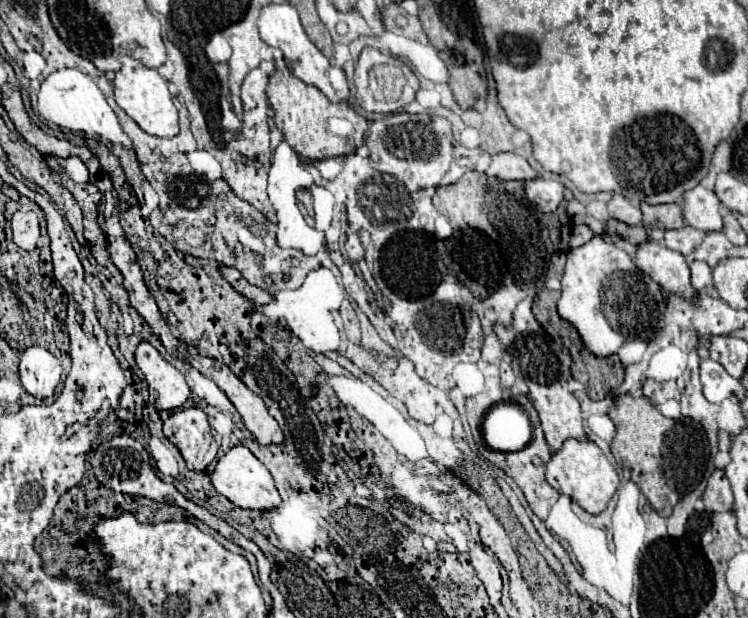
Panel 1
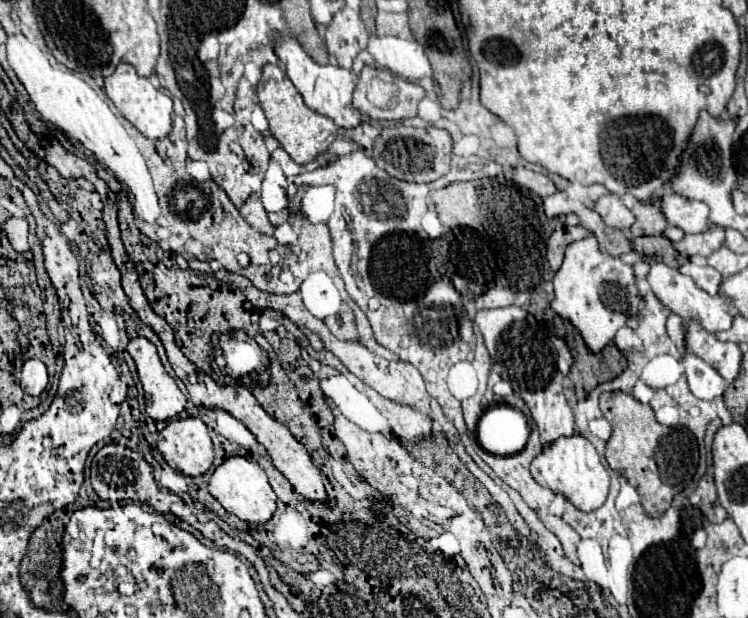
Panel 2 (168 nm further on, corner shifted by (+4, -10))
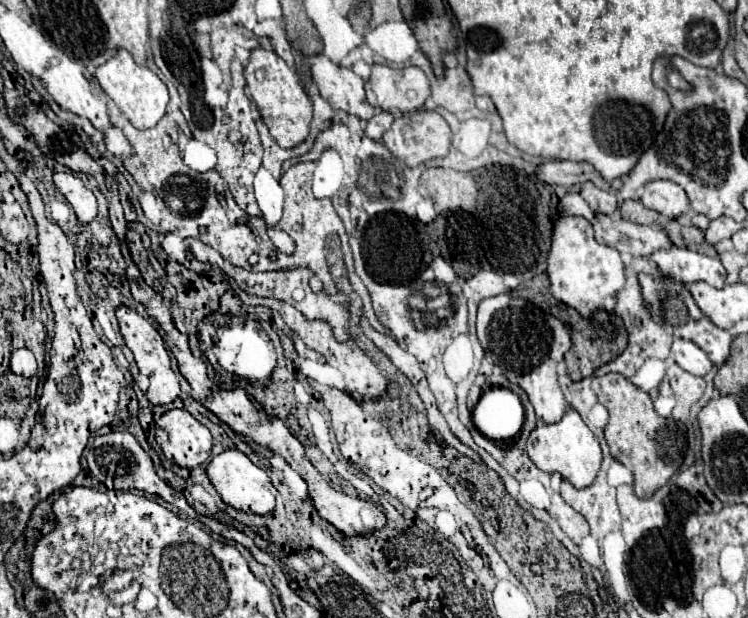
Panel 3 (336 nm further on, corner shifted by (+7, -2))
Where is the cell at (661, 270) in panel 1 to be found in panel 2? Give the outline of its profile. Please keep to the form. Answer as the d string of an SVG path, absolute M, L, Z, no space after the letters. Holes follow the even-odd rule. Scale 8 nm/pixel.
M652 264L652 268L650 268L650 274L648 274L648 282L650 282L650 286L652 286L652 290L654 290L654 294L660 298L660 302L668 308L668 310L672 310L672 312L676 312L678 316L682 316L682 318L692 318L692 320L698 320L700 324L702 324L702 328L706 328L708 332L720 332L720 330L728 330L730 326L732 326L732 312L730 312L730 308L732 308L732 302L730 302L730 298L726 298L726 296L710 296L710 294L706 294L704 290L700 290L696 284L694 284L694 280L690 278L690 276L684 276L684 274L680 274L676 268L670 268L670 266L666 266L666 264Z

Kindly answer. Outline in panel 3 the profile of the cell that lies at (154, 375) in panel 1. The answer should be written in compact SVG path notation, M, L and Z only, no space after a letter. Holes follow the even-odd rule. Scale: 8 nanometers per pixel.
M119 306L117 320L119 320L119 330L121 330L123 338L125 338L125 344L127 344L127 348L135 356L137 368L141 370L141 374L145 374L149 378L149 390L147 390L149 402L155 404L155 406L171 404L179 396L181 388L179 388L179 380L175 376L175 372L171 370L169 354L165 350L165 344L163 344L161 334L155 330L155 326L151 322L147 322L143 316L139 316L135 310L131 310L127 306Z

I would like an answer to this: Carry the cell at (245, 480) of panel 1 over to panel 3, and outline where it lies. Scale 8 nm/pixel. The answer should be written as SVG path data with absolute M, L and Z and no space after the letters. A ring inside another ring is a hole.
M225 450L219 456L215 456L209 466L207 466L207 476L219 496L223 498L225 504L233 506L235 510L241 512L251 512L251 514L269 514L275 508L275 494L277 490L273 488L269 476L265 470L255 466L243 452L239 450Z

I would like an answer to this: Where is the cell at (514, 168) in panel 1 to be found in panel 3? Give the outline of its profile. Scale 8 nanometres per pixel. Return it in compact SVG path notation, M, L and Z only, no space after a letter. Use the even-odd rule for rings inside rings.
M551 160L551 162L543 162L537 166L535 170L537 180L549 184L549 186L573 186L573 184L583 184L583 182L593 182L595 186L599 186L601 190L611 190L611 186L597 174L597 170L587 164L587 162L559 162L559 160Z

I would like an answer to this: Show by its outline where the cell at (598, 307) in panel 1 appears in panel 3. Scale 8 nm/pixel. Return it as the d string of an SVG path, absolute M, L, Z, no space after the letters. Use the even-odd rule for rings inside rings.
M561 216L555 224L553 230L553 246L547 258L547 276L549 276L549 292L553 298L557 298L559 302L575 308L583 318L591 318L595 310L603 310L605 300L609 296L617 296L617 292L625 286L625 266L621 262L621 256L617 250L611 250L609 246L603 246L599 242L595 242L593 238L593 228L585 218L579 216Z

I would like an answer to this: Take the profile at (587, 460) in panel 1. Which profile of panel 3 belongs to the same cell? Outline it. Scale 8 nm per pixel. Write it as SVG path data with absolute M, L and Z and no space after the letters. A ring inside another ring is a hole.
M569 410L557 424L539 424L527 440L527 454L539 470L549 474L559 472L579 490L589 488L595 482L603 460L601 446L595 434L587 428L587 424L581 420L581 416L575 410Z

